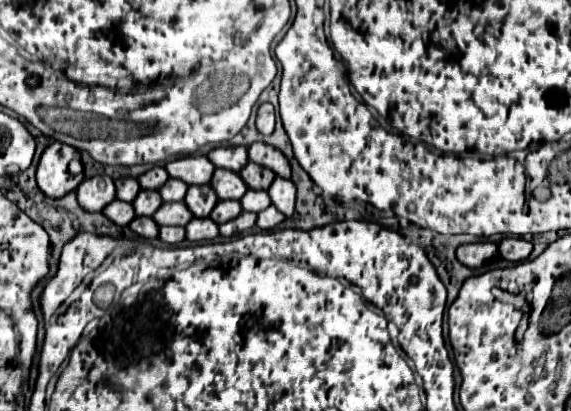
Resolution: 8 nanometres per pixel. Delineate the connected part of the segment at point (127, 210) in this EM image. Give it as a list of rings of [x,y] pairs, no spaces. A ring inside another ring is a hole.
[[[122,200],[110,202],[102,212],[104,212],[104,216],[108,216],[110,220],[114,220],[120,226],[128,226],[136,218],[134,206],[130,202],[122,202]]]

